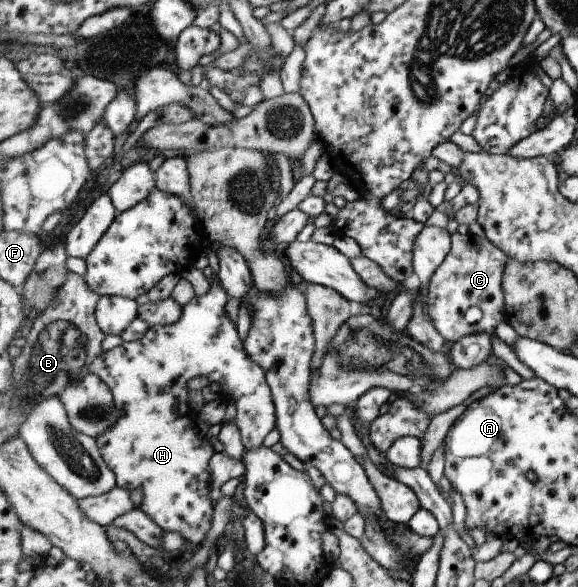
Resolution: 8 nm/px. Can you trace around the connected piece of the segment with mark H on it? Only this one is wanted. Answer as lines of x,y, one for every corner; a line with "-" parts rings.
212,285
211,290
205,294
205,296
196,296
183,307
183,316
181,320
172,325
167,326
153,326
147,332
147,334
137,342
123,342
114,349
102,352
92,363
88,364
88,369
91,373
97,374
103,379
103,382
107,383
107,386
111,388
115,404
117,408
121,410
122,414
119,416
119,420
115,422
115,426
111,426
107,432
103,432
101,436
97,436
97,442
99,443
102,454
104,455
105,462
108,462
109,468
115,472
117,477
117,487
123,488
123,490
134,491
140,489
143,493
143,504
141,508
153,519
163,530
178,532
185,538
184,548
181,550
194,551
200,548
203,544
203,540
207,538
209,530
211,530
213,516
215,514
215,506
213,500
211,500
211,492
213,492
213,482
211,482
211,476
209,476
209,464
205,462
197,462
197,430
187,430
187,418
185,418
185,410
187,410
187,394
190,394
187,388
187,382
196,376
205,376
210,382
216,382
220,384
224,389
224,397
227,395
233,398
235,406
237,408
236,422
241,430
243,444
247,449
257,450
257,448
263,447
265,438
269,433
277,429
277,417
276,417
276,402
273,398
271,387
269,386
269,374
259,366
245,350
243,340
241,340
241,334
237,330
237,324
227,316
227,302
229,302
230,296
227,294
227,290
223,288
223,285

